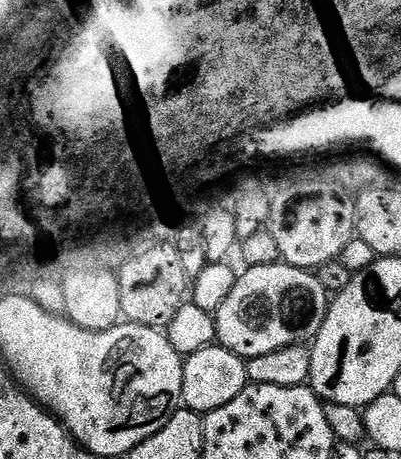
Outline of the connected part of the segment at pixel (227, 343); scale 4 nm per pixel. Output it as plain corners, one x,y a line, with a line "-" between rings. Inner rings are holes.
283,261
266,266
249,266
246,271
238,277
235,288
231,288
231,296
227,296
215,312
217,342
246,360
267,356
267,352
275,352
279,348
312,343
327,320
331,301
331,294
323,288
316,273
288,266

